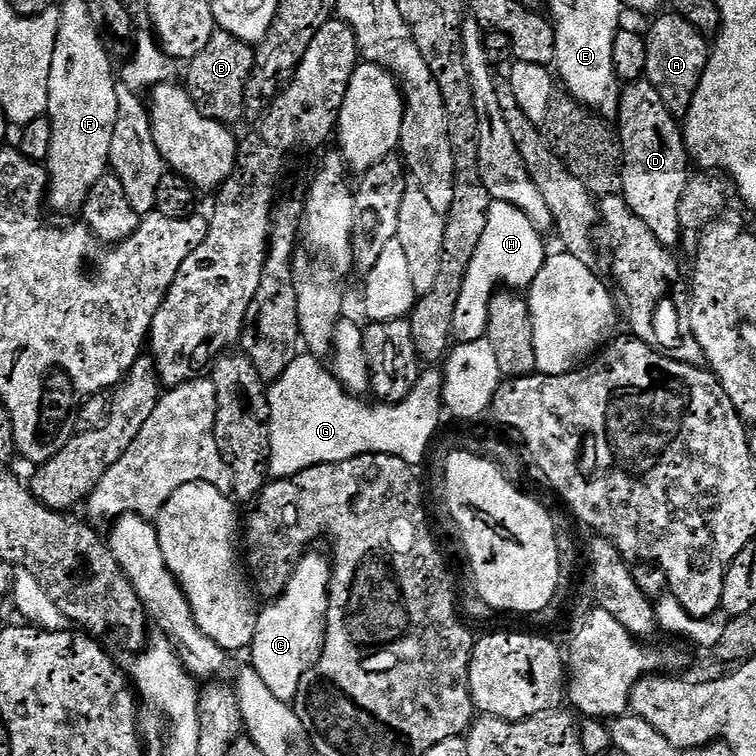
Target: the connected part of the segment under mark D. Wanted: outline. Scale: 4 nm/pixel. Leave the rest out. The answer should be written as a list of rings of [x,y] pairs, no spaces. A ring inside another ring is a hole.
[[[646,78],[627,83],[623,87],[616,122],[620,124],[618,135],[624,151],[621,197],[625,199],[634,214],[646,224],[661,245],[674,248],[678,240],[682,238],[678,222],[678,204],[690,177],[690,169],[688,170],[690,153],[681,123],[662,102],[658,90],[655,90],[653,84]]]

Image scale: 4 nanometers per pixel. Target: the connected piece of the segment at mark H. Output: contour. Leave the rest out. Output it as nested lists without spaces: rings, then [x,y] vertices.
[[[493,200],[488,207],[482,237],[471,256],[470,266],[463,276],[462,288],[458,294],[451,323],[452,337],[457,343],[470,343],[485,337],[489,302],[497,288],[524,290],[531,285],[548,255],[543,240],[543,235],[524,211],[518,210],[512,203]]]

